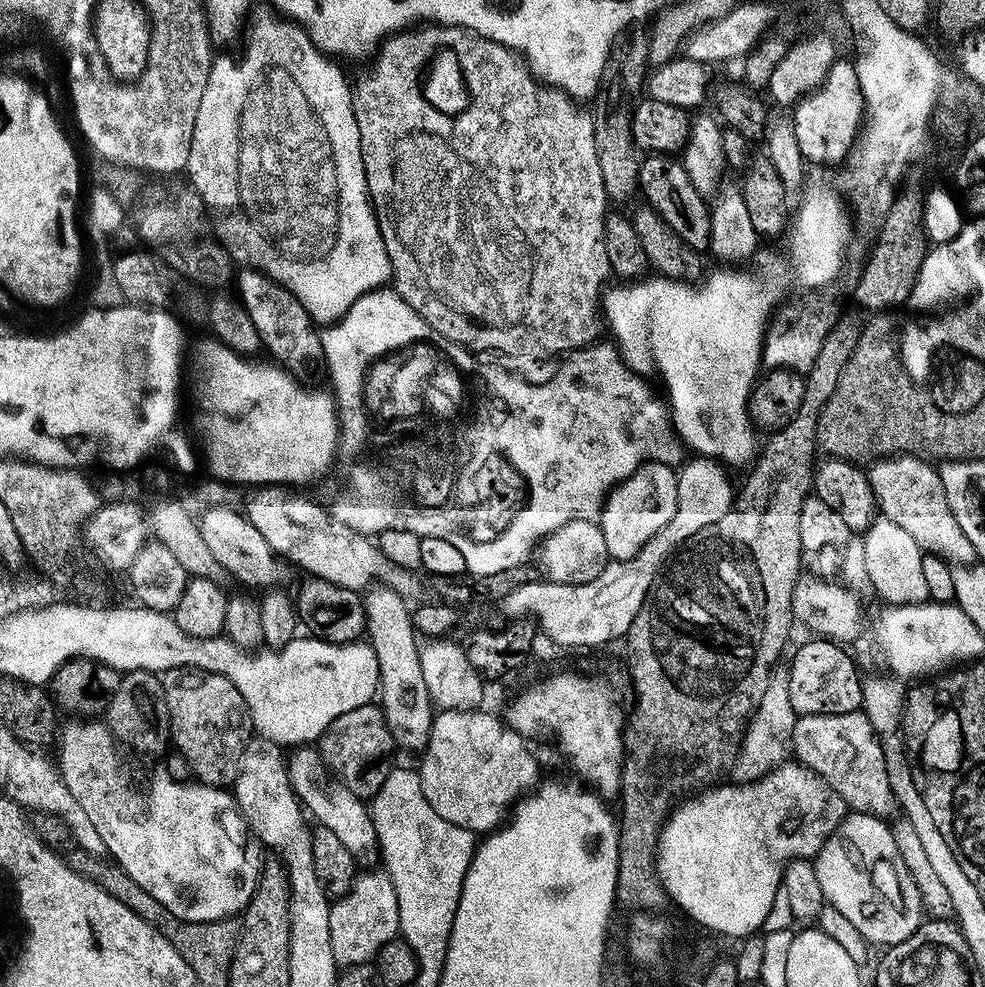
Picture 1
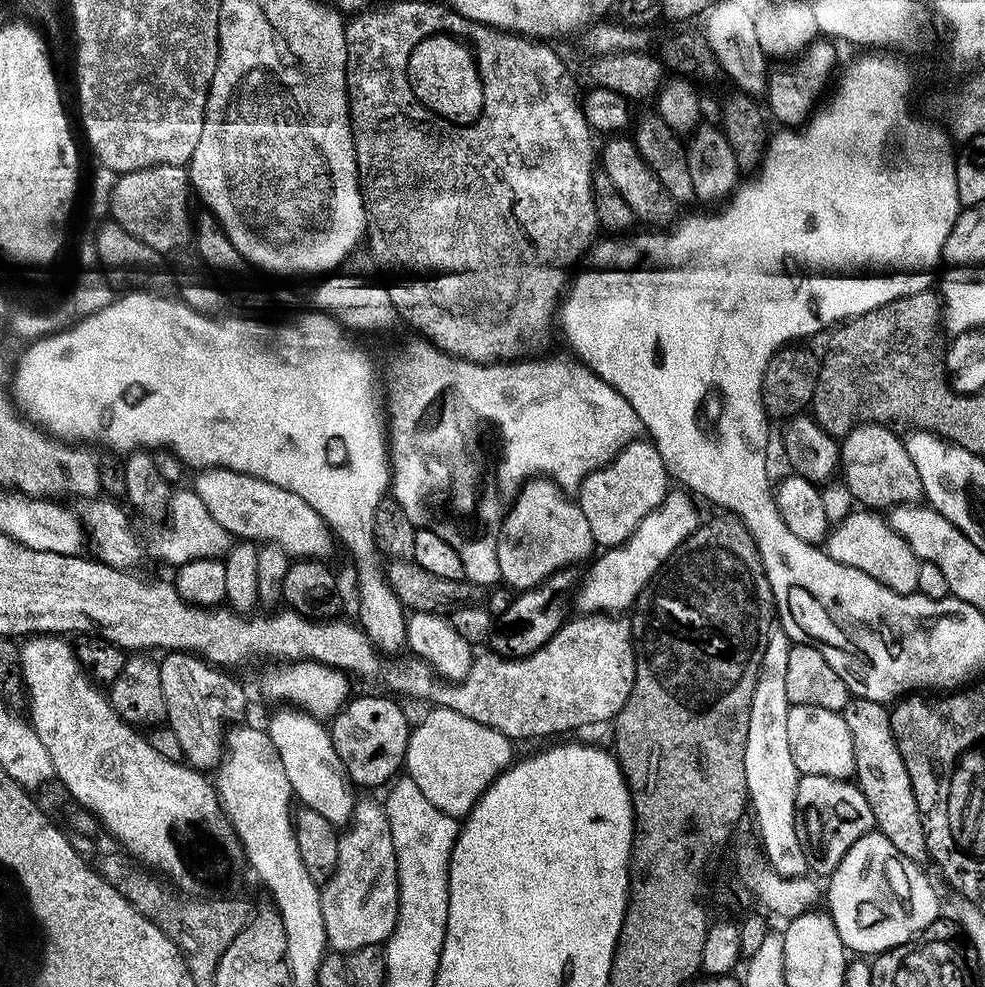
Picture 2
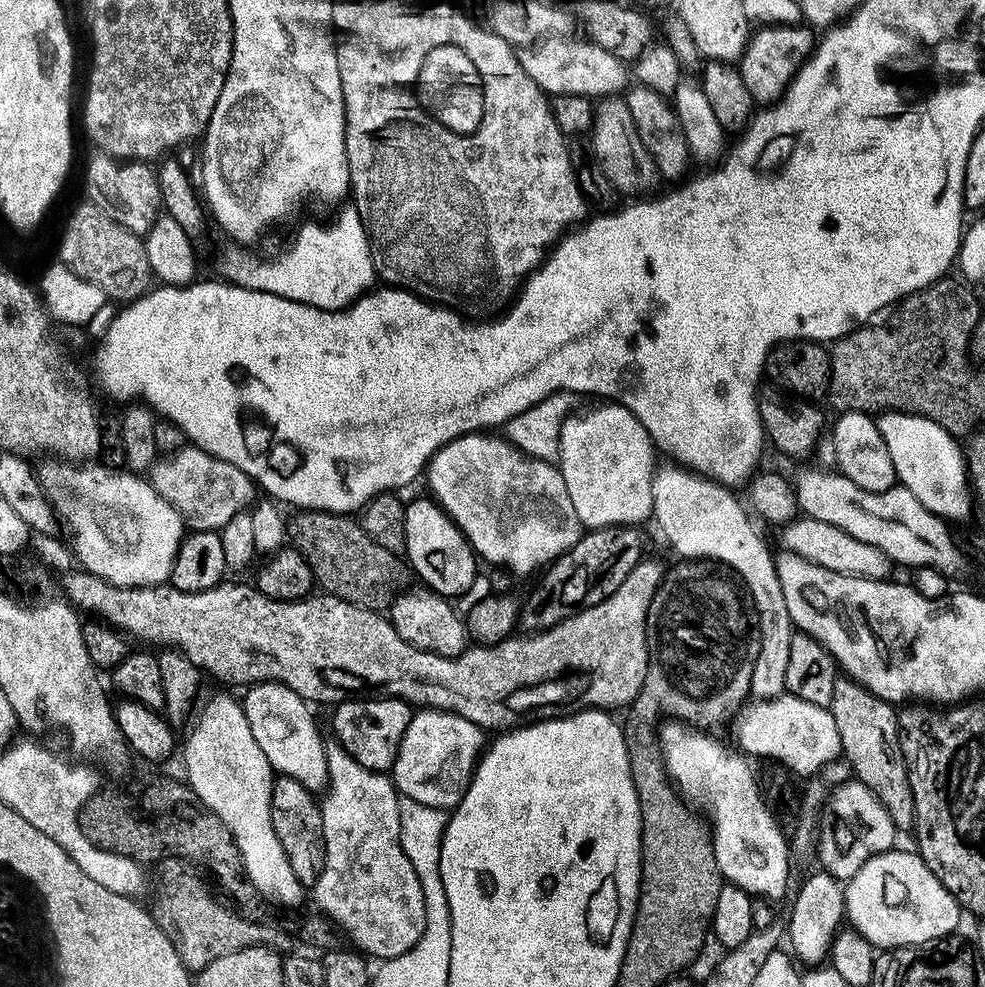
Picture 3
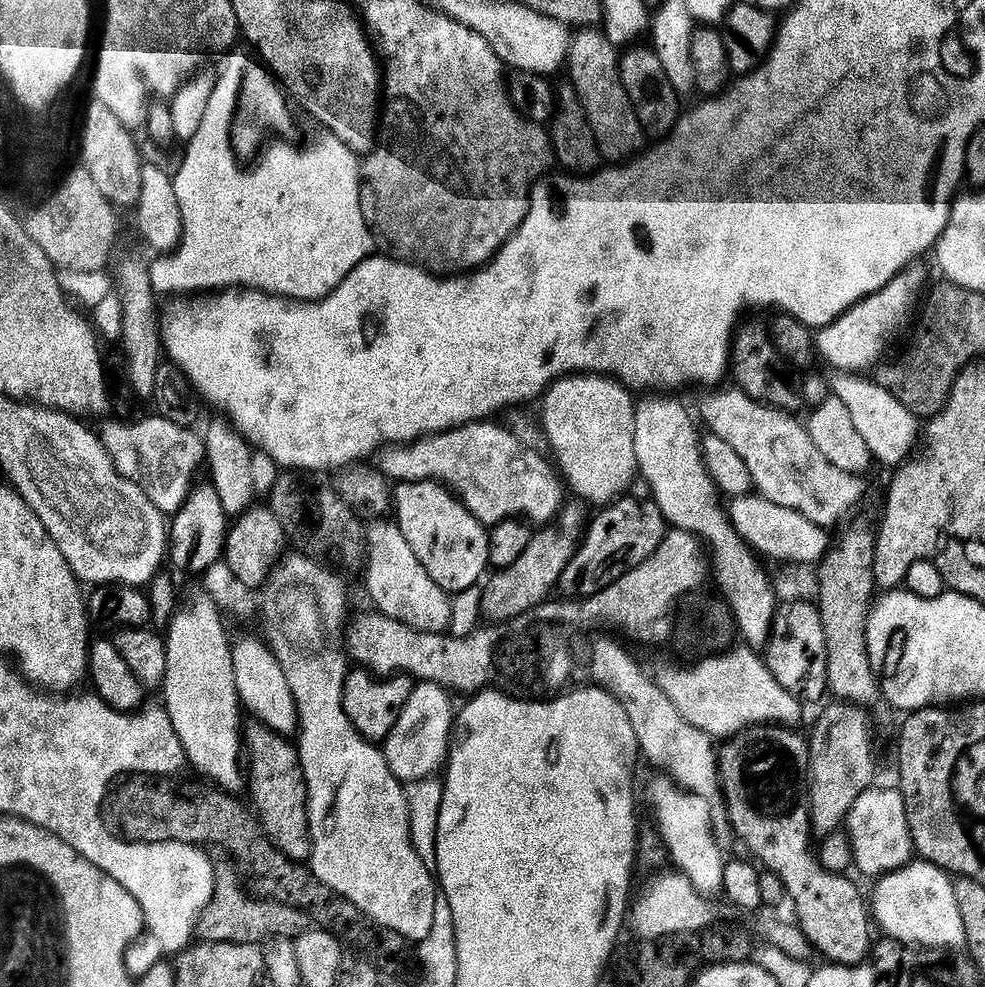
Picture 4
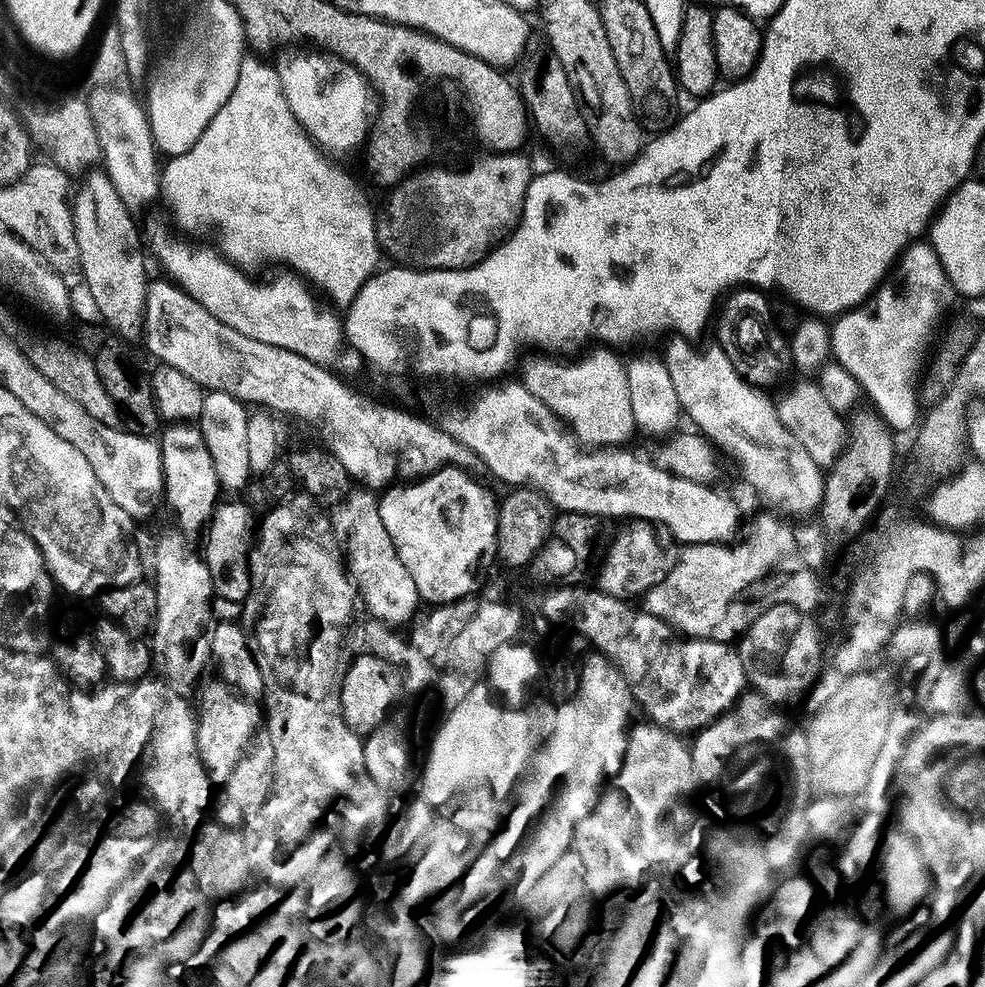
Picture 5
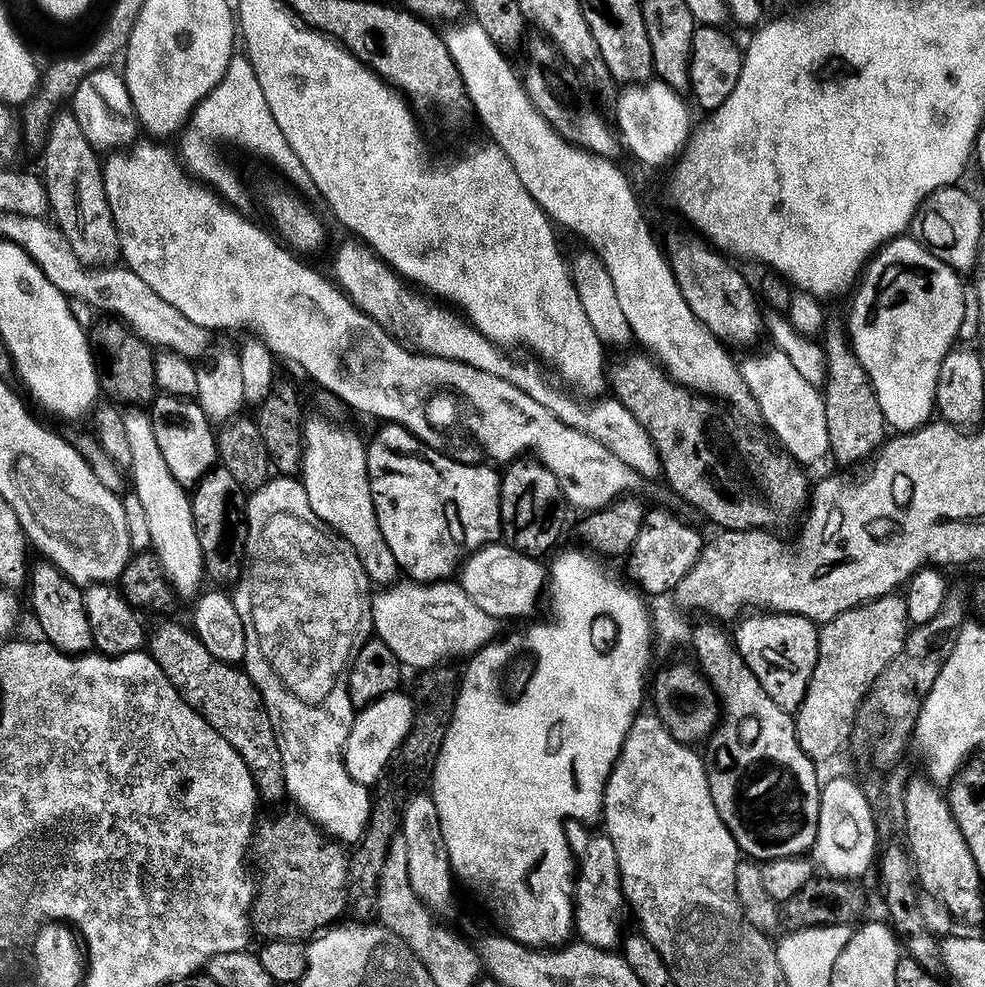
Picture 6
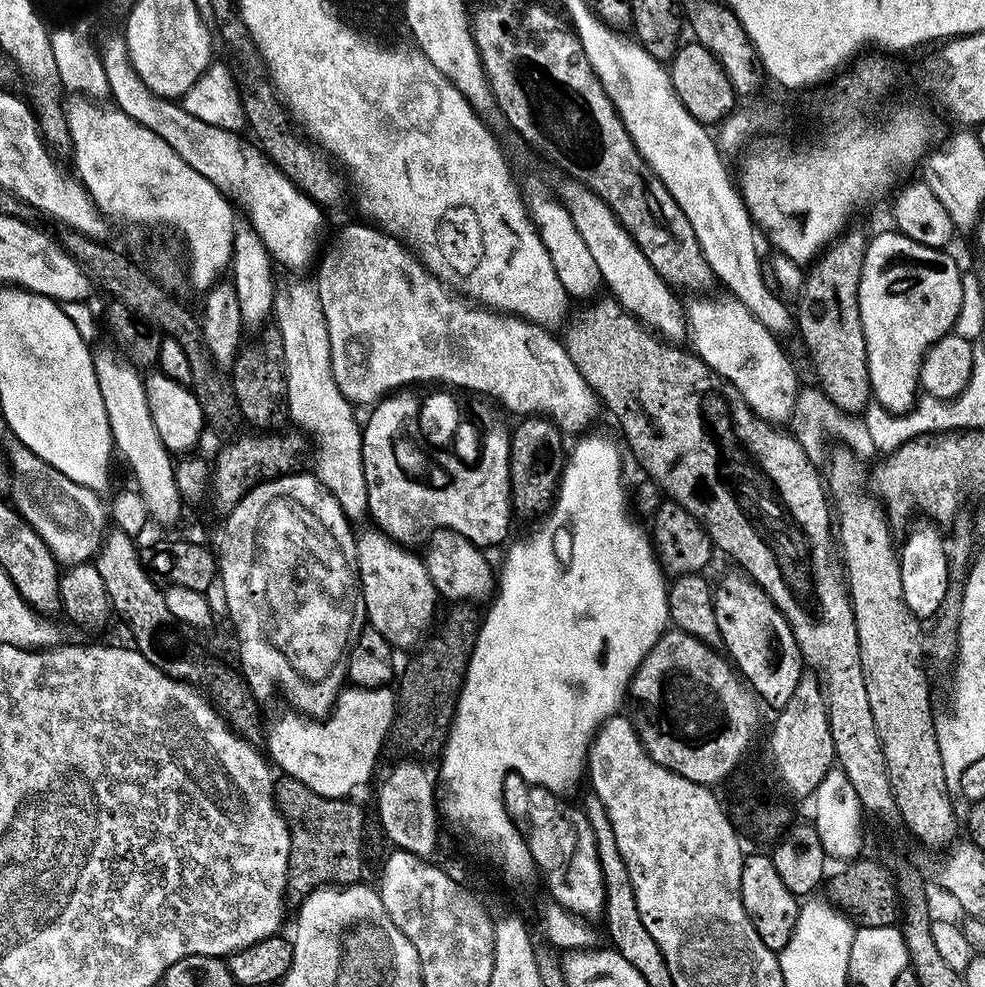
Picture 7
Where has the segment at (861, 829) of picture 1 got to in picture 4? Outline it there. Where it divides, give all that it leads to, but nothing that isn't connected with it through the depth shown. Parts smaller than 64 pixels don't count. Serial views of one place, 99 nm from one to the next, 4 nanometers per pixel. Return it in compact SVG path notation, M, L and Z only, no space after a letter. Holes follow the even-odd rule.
M913 859L903 870L897 870L875 881L876 889L870 894L870 916L885 937L892 937L904 946L923 946L928 950L944 950L963 945L962 914L958 910L958 898L954 898L954 880L949 873L926 860Z

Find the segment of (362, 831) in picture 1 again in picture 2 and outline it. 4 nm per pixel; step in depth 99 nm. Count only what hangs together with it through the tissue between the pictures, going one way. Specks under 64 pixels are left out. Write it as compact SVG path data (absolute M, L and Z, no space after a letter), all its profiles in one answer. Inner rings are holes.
M292 706L281 707L281 712L276 712L266 723L266 731L270 742L274 744L274 750L278 750L278 758L282 758L282 770L286 770L286 778L292 787L293 797L303 807L317 811L322 817L328 819L335 826L344 826L352 819L352 810L354 807L353 785L350 783L345 770L344 763L338 758L334 750L331 731L324 728L319 719L311 716L305 711L297 710Z

